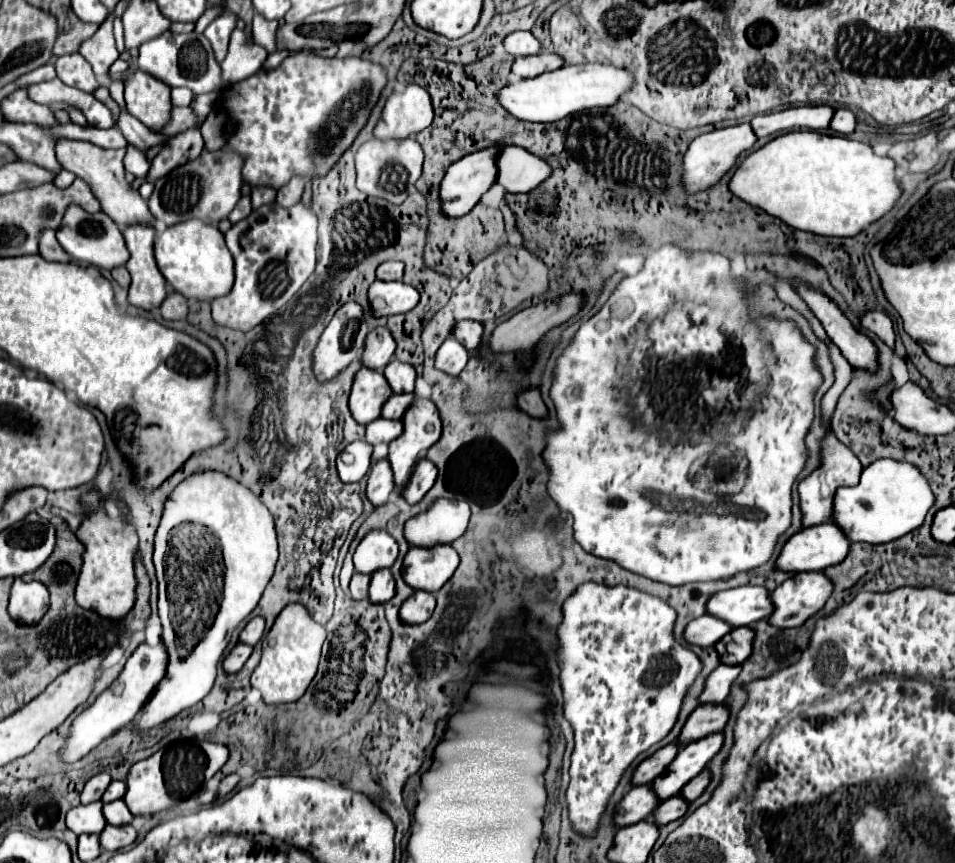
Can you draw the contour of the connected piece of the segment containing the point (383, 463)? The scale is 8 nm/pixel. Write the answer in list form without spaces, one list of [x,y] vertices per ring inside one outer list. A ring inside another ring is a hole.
[[[386,457],[382,459],[374,459],[372,469],[370,469],[370,477],[368,477],[368,487],[366,487],[366,497],[376,505],[384,505],[386,501],[390,501],[390,493],[394,489],[392,483],[392,469]]]

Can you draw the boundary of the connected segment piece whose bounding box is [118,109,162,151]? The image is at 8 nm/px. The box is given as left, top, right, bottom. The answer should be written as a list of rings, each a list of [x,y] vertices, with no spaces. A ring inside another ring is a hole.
[[[124,109],[118,115],[118,129],[124,133],[126,141],[134,147],[138,147],[140,151],[152,147],[152,145],[160,145],[162,143],[162,135],[150,131],[146,125],[142,125],[136,117],[130,117],[130,113]]]

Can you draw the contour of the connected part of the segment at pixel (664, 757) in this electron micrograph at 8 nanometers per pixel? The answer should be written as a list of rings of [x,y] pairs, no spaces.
[[[670,743],[662,749],[658,749],[654,755],[650,755],[648,759],[644,759],[636,771],[634,771],[634,779],[632,785],[644,785],[644,783],[652,783],[666,767],[668,761],[676,759],[676,751],[680,751],[680,743]]]

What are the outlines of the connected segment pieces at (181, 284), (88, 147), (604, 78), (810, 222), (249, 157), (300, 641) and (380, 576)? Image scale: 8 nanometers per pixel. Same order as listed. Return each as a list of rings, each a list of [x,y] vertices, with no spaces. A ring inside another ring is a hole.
[[[188,219],[166,227],[154,241],[154,257],[164,279],[184,297],[212,301],[214,297],[222,297],[232,289],[234,261],[224,243],[224,235],[216,225],[208,225],[200,219]]]
[[[56,137],[56,159],[60,161],[62,169],[72,171],[76,177],[84,179],[92,187],[94,195],[100,199],[102,211],[110,215],[114,223],[118,223],[120,227],[132,225],[132,223],[152,225],[154,217],[148,211],[146,201],[140,197],[138,191],[130,189],[130,183],[124,179],[124,155],[126,155],[126,149],[102,149],[86,141]]]
[[[584,63],[584,65],[564,65],[552,73],[542,73],[532,79],[508,83],[506,87],[498,89],[494,97],[516,119],[552,123],[582,109],[614,105],[618,97],[630,87],[632,87],[632,75],[628,71],[602,63]]]
[[[790,131],[750,153],[730,179],[730,191],[742,201],[782,219],[790,227],[826,237],[856,237],[870,223],[892,211],[896,201],[902,197],[896,163],[890,157],[876,155],[868,143],[818,131]]]
[[[300,51],[272,71],[260,69],[256,75],[248,77],[232,85],[232,89],[224,91],[222,105],[228,111],[230,119],[236,123],[236,133],[228,139],[228,149],[244,155],[242,177],[250,185],[270,185],[274,189],[282,187],[290,181],[292,175],[314,177],[324,175],[348,149],[358,135],[358,131],[366,125],[366,119],[380,97],[382,87],[386,85],[386,73],[382,67],[358,59],[358,57],[344,57],[344,59],[324,59],[312,55],[308,51]],[[344,99],[350,99],[350,119],[346,121],[346,113],[342,109]]]
[[[288,605],[278,615],[274,627],[264,639],[264,653],[262,653],[260,665],[252,673],[252,687],[262,693],[264,703],[268,705],[292,703],[306,693],[310,681],[316,675],[324,639],[326,639],[324,627],[312,621],[304,605]]]
[[[378,569],[370,581],[370,601],[386,603],[394,597],[394,593],[396,591],[394,591],[394,581],[392,581],[390,569]]]

